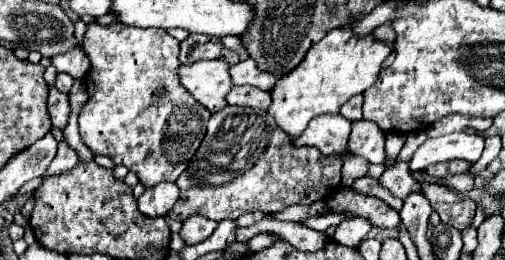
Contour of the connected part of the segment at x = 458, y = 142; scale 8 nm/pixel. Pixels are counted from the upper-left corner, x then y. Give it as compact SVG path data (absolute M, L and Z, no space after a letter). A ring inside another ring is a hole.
M448 134L438 138L428 138L410 158L410 170L424 170L430 164L444 162L444 160L472 160L476 162L482 156L484 150L484 138L476 134ZM454 156L454 158L448 158ZM464 156L478 156L478 158L464 158Z

